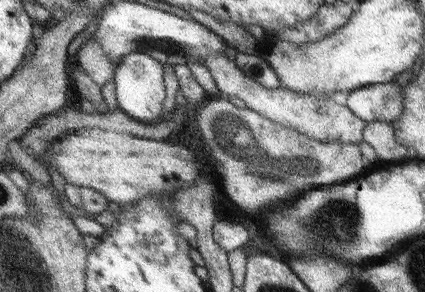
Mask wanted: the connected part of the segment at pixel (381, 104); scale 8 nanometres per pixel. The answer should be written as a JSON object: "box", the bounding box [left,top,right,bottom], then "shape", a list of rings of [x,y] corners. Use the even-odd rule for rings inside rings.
{"box":[346,84,404,125],"shape":[[[374,84],[354,89],[348,93],[346,106],[355,115],[370,122],[392,125],[404,113],[404,97],[401,85]]]}

